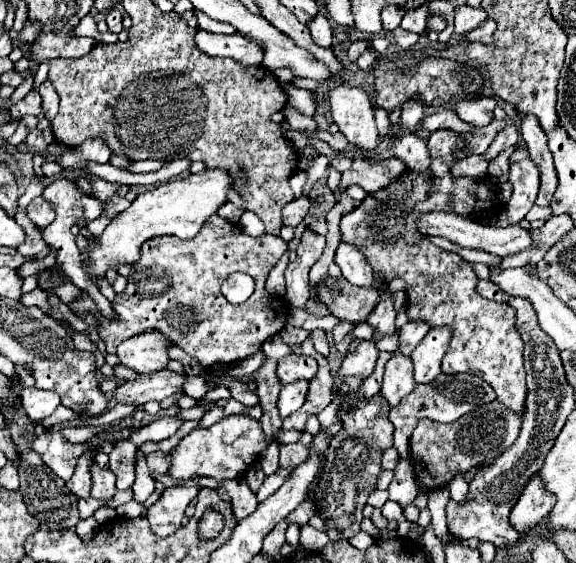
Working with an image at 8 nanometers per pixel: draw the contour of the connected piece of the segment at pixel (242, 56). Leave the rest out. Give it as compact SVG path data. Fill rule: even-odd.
M200 29L196 33L196 43L198 43L200 51L204 51L206 55L230 57L244 65L260 65L264 59L264 49L256 41L242 37L240 33L216 35L216 33L208 33L208 31Z

